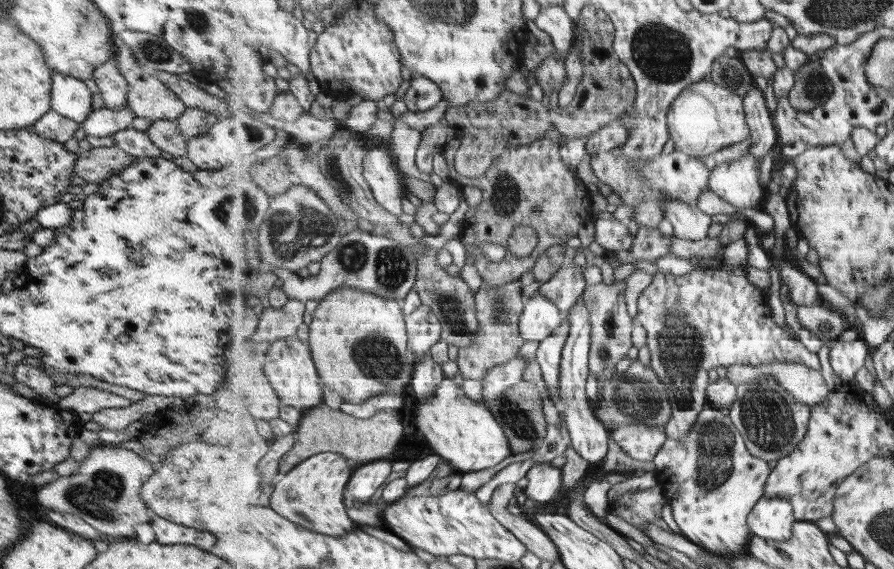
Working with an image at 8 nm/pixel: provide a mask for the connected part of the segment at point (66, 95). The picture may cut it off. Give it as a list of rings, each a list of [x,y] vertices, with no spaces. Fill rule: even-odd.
[[[50,72],[50,108],[57,114],[79,125],[92,111],[91,95],[81,79]]]

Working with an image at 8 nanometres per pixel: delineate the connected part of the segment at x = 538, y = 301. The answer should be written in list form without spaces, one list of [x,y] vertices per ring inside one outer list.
[[[538,292],[526,302],[521,323],[519,323],[521,338],[540,343],[563,325],[565,316],[566,314],[555,302]]]

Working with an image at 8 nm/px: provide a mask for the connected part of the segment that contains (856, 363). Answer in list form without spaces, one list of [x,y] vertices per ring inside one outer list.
[[[862,338],[853,342],[833,341],[830,345],[830,365],[843,382],[854,384],[857,372],[865,367],[870,348]]]

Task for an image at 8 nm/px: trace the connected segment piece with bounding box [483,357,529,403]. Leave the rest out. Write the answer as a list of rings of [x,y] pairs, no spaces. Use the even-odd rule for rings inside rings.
[[[516,357],[506,364],[494,367],[483,380],[483,402],[501,398],[509,389],[523,381],[527,360]]]

